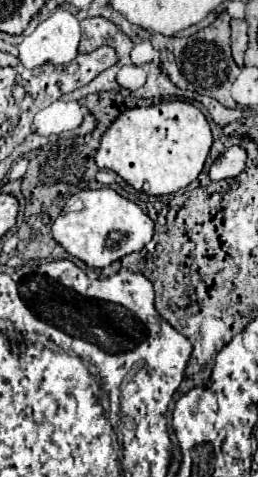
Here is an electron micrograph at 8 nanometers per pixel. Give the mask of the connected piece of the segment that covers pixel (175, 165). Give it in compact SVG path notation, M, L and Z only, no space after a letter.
M170 101L124 111L102 135L96 165L118 173L136 191L144 191L146 195L170 195L200 175L210 145L212 133L202 111L192 103Z

